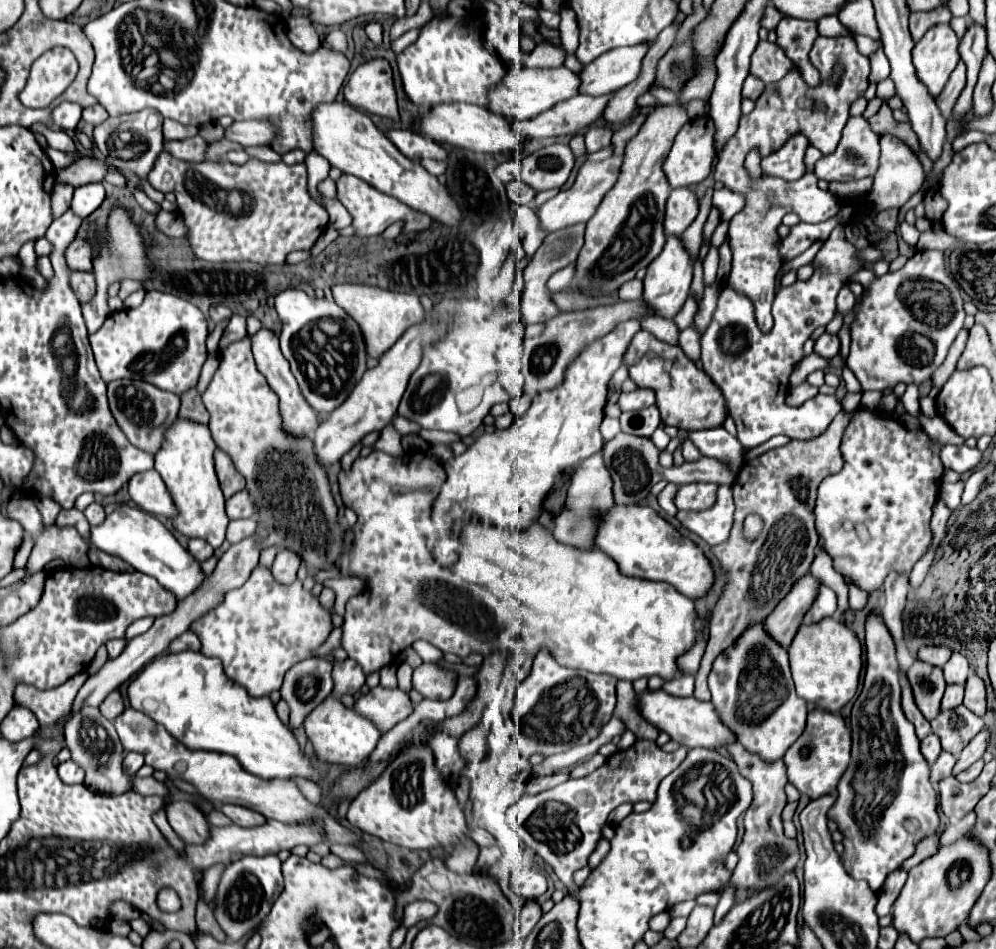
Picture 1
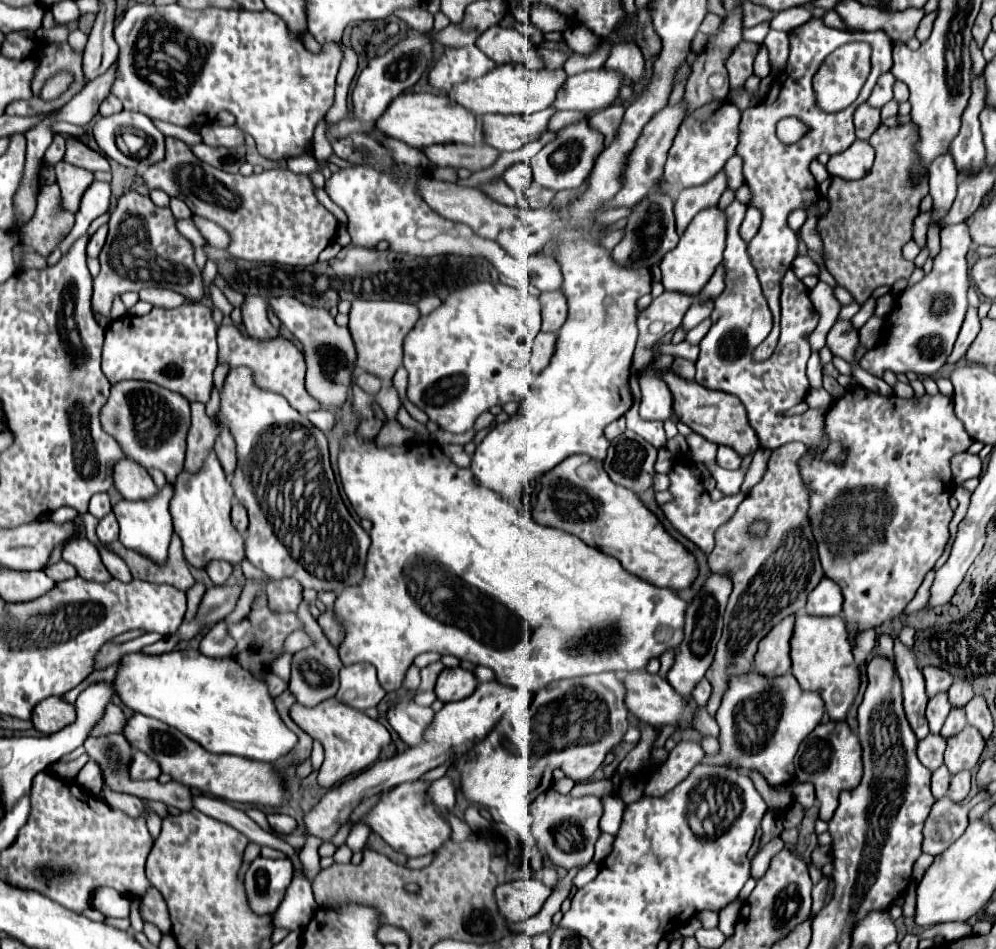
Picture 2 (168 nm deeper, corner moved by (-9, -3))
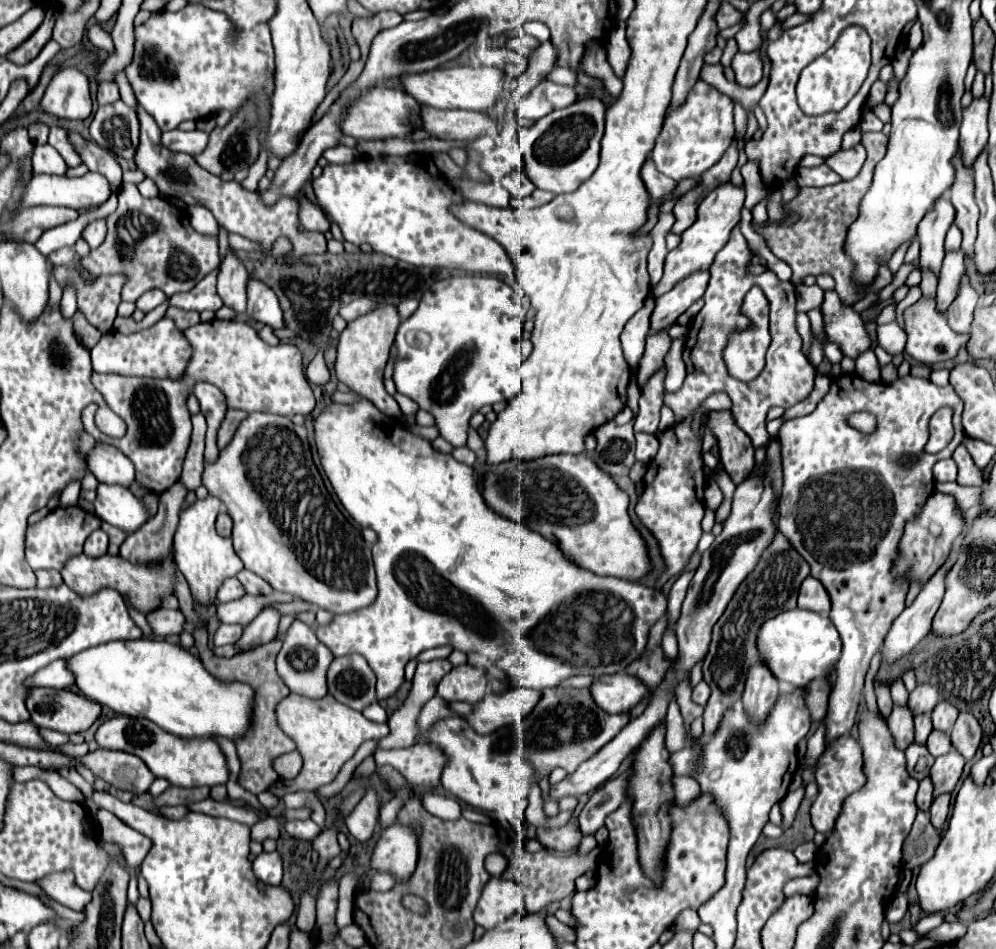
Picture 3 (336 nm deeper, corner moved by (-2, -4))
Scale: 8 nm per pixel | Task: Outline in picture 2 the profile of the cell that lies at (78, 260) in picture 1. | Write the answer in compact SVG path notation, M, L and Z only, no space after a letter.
M107 224L101 226L101 228L91 236L91 240L89 240L89 244L87 244L87 256L97 258L99 252L101 252L101 248L103 248L103 244L105 244L105 238L107 238Z

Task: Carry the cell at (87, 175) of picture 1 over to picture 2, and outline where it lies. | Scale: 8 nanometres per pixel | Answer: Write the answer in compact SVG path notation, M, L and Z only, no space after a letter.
M65 160L55 164L55 174L57 174L59 190L61 190L61 208L71 214L77 214L81 196L87 190L87 186L93 182L93 174Z

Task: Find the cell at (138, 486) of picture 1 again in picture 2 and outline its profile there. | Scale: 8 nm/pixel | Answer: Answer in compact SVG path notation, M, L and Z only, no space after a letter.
M123 458L115 464L113 484L125 500L145 500L159 492L149 472L131 458Z

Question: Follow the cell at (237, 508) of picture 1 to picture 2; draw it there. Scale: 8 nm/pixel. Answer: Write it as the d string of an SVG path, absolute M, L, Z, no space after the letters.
M233 502L231 524L237 528L239 534L245 534L245 532L247 532L247 510L245 510L239 502Z

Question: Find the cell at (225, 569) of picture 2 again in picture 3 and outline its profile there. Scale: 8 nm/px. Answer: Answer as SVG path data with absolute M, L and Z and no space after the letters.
M236 577L224 579L224 583L222 583L220 589L218 589L218 601L220 601L220 603L238 599L238 597L242 597L242 595L244 595L244 589L242 589L242 585L238 583Z

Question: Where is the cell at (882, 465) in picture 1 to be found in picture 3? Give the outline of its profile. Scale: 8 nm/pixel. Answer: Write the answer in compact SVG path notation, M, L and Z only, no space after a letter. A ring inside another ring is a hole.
M850 373L840 375L832 381L828 395L818 403L818 407L798 419L788 419L780 431L778 441L782 443L782 467L784 467L784 493L780 503L780 531L790 539L794 549L810 563L812 577L820 579L830 593L832 611L830 619L836 625L842 639L842 655L836 663L836 681L830 693L828 719L826 719L826 737L828 741L850 733L854 717L858 711L858 701L862 699L864 677L870 667L870 659L884 643L884 635L892 621L906 607L908 593L908 575L894 575L892 567L898 559L900 539L904 535L904 525L912 521L934 493L934 475L932 467L936 461L952 457L958 443L964 439L964 429L960 425L962 401L956 391L946 387L936 387L930 379L902 377L892 385L870 383L862 377ZM950 407L954 411L954 439L950 445L930 455L924 451L924 445L930 439L930 417L942 409ZM866 411L876 417L876 431L862 433L848 425L852 413ZM904 457L914 457L914 463L904 465Z

